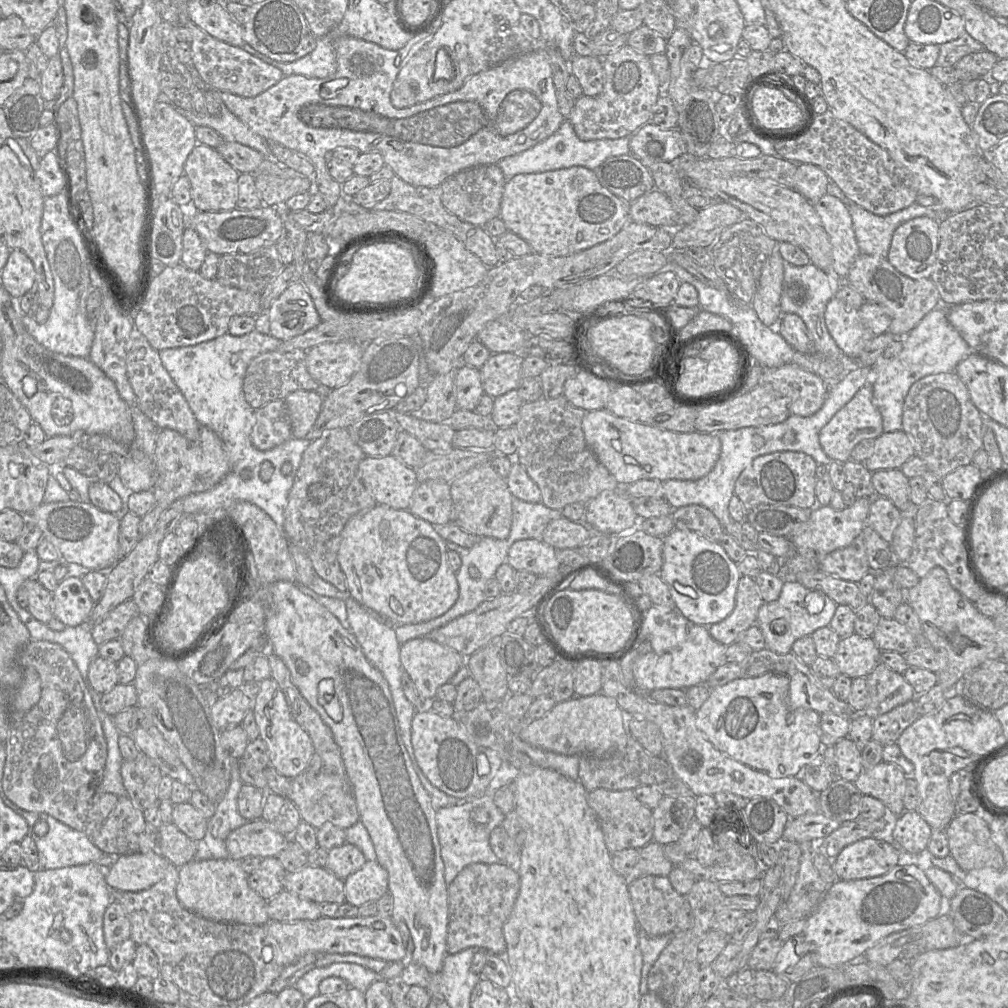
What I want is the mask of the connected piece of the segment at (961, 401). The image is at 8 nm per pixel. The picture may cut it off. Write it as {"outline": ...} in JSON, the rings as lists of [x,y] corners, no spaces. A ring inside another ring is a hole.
{"outline":[[[954,372],[931,374],[910,387],[904,401],[902,430],[910,437],[915,455],[920,457],[929,471],[939,478],[972,463],[976,452],[983,448],[983,415],[970,399],[966,385]]]}

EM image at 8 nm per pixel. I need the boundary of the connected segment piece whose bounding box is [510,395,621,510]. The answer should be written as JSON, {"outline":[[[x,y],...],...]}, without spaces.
{"outline":[[[563,395],[541,398],[524,403],[514,425],[520,446],[513,458],[519,461],[542,493],[542,503],[551,509],[562,510],[574,502],[587,504],[605,490],[621,486],[608,469],[598,461],[588,447],[582,428],[586,411],[571,404]]]}

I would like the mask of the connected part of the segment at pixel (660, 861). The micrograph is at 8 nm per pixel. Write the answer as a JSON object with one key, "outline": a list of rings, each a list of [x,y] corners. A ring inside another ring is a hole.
{"outline":[[[651,841],[640,849],[639,860],[625,876],[628,885],[646,875],[668,876],[674,864],[665,856],[663,845]]]}

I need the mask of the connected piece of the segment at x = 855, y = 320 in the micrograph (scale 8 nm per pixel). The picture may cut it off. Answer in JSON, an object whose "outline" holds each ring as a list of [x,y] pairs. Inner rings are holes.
{"outline":[[[836,297],[826,306],[825,323],[837,346],[850,359],[857,359],[875,336],[862,323],[859,310]]]}

